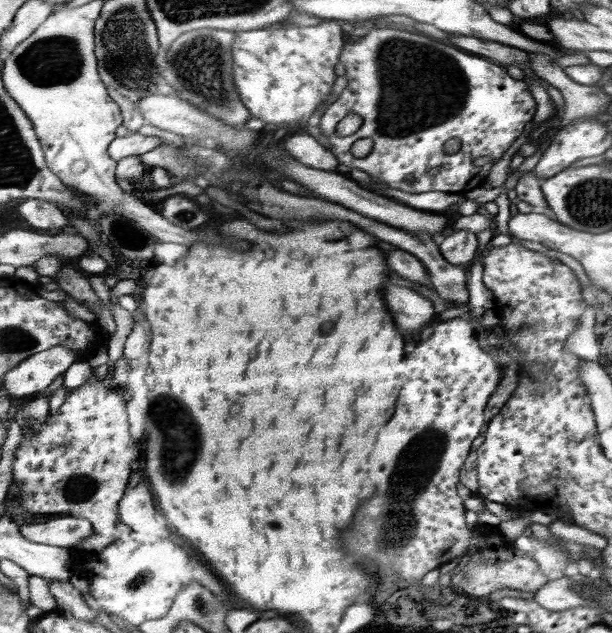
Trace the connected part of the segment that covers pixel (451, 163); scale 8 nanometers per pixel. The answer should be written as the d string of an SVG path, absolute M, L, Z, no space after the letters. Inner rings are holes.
M387 27L378 28L378 30L374 28L364 38L360 38L360 42L354 42L354 44L346 42L339 62L346 67L344 76L348 79L348 85L338 99L321 114L320 125L318 125L332 146L330 151L338 156L342 164L364 170L376 176L378 180L386 182L388 186L410 192L410 194L420 194L430 190L460 194L460 190L468 192L480 186L480 180L486 180L492 166L522 134L524 126L533 120L536 112L536 103L530 96L527 81L526 79L514 80L518 78L514 76L516 72L510 72L508 76L504 68L482 60L482 56L466 54L454 46L446 46L440 40L424 34ZM348 112L361 116L362 124L354 134L337 136L336 126ZM360 138L372 138L373 147L370 156L356 158L350 153L352 144ZM450 138L459 138L461 142L459 151L454 155L448 155L444 151L444 144ZM480 156L490 156L492 159L483 166L476 166L474 160ZM438 166L443 170L436 176L430 176L428 170ZM408 174L414 176L412 182L406 182Z

